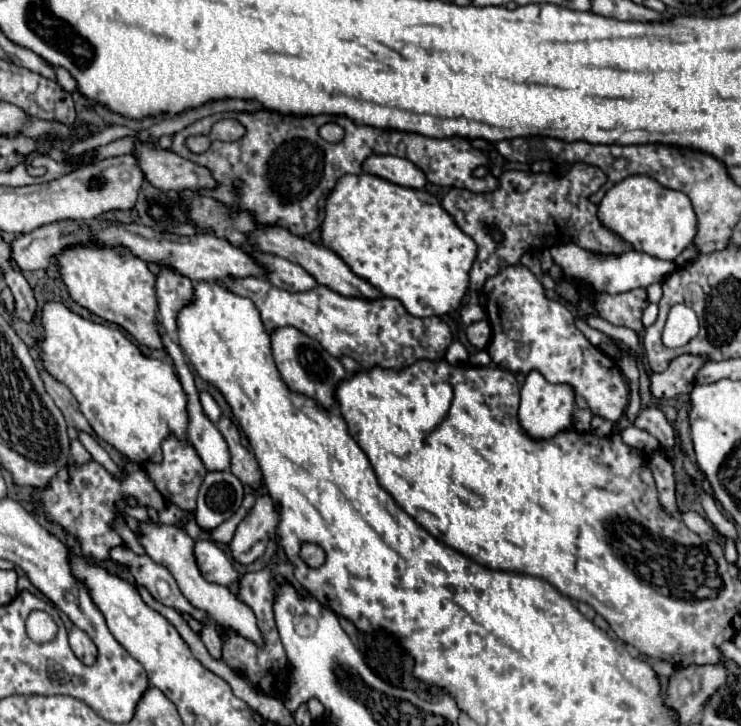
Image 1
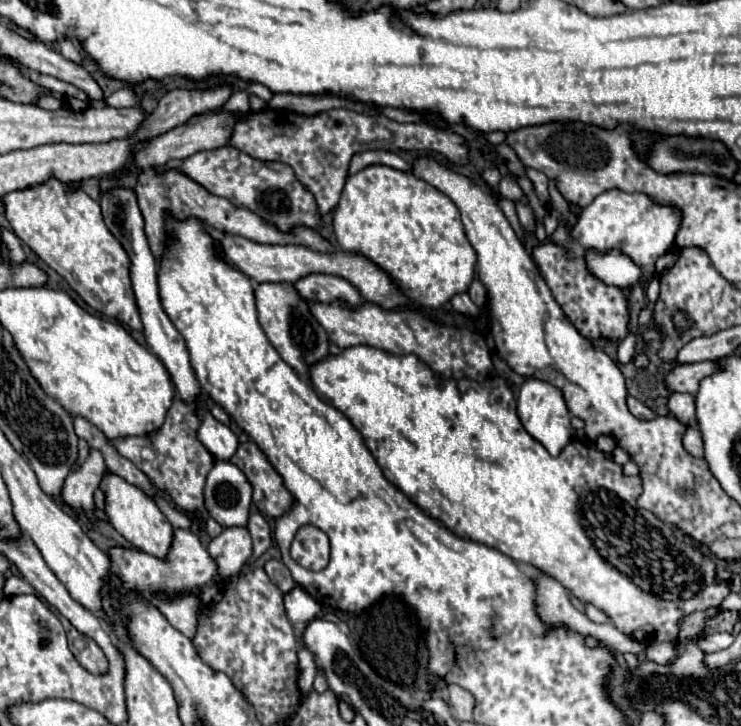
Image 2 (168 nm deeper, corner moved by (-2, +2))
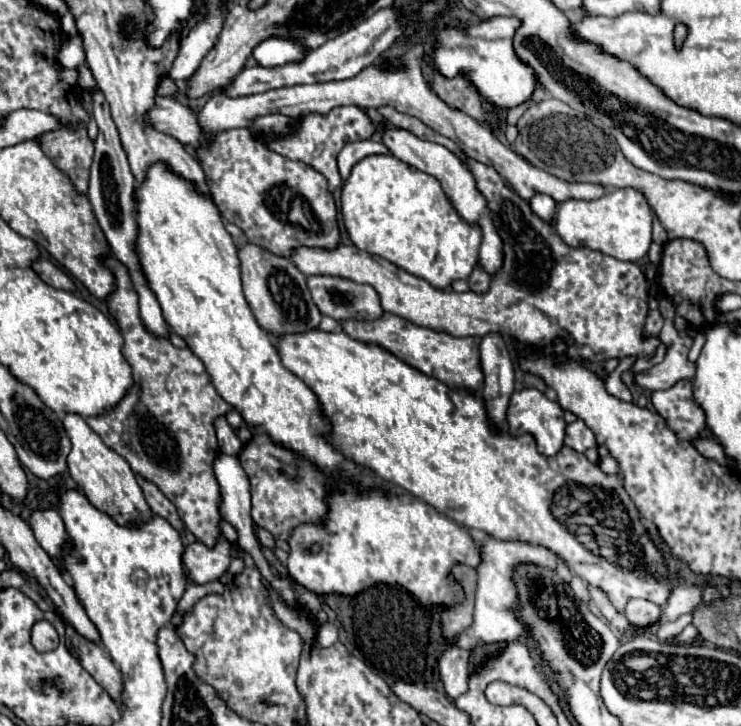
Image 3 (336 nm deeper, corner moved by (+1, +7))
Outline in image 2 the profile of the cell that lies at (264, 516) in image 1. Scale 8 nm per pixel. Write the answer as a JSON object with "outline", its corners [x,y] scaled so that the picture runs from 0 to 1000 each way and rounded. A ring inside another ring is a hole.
{"outline":[[[304,727],[282,749],[282,763],[293,771],[298,793],[317,793],[341,763],[341,749],[333,727]]]}

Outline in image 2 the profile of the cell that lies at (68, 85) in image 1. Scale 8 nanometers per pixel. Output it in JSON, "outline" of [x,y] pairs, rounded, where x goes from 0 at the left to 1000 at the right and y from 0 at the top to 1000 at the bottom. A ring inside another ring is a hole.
{"outline":[[[85,55],[85,58],[77,63],[77,69],[80,69],[80,74],[82,74],[85,80],[90,80],[90,83],[96,83],[96,85],[101,85],[101,88],[112,88],[112,72],[109,72],[109,66],[107,66],[101,58]]]}

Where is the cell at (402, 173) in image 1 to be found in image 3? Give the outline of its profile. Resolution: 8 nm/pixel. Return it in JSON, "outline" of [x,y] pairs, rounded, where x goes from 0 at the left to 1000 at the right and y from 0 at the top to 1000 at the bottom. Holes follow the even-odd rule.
{"outline":[[[491,191],[491,194],[480,194],[480,197],[467,197],[467,202],[462,202],[462,208],[456,211],[456,236],[462,241],[462,247],[467,249],[475,230],[497,216],[497,213],[510,213],[510,211],[524,211],[518,197],[507,197],[502,191]]]}

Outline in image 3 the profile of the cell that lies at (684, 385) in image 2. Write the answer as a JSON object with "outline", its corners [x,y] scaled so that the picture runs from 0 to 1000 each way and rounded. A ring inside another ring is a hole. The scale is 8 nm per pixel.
{"outline":[[[891,412],[891,428],[896,434],[896,450],[891,456],[891,470],[901,475],[899,492],[893,500],[877,506],[869,514],[856,517],[856,528],[872,539],[888,539],[888,536],[904,536],[918,522],[934,522],[937,519],[937,500],[928,497],[928,483],[934,478],[934,464],[920,461],[910,450],[910,420],[904,412]]]}

